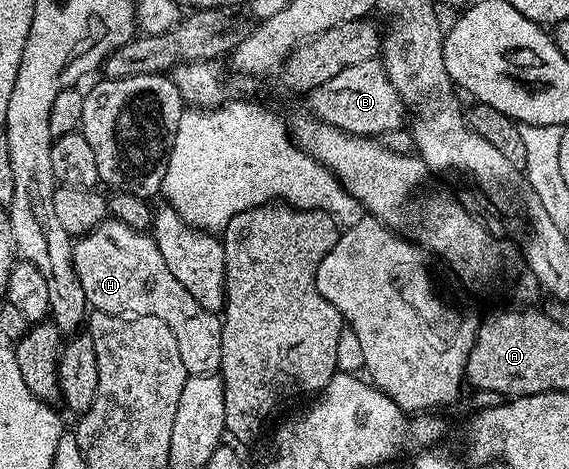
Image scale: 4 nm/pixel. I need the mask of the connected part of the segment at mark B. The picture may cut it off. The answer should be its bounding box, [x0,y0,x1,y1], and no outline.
[307,60,407,138]

